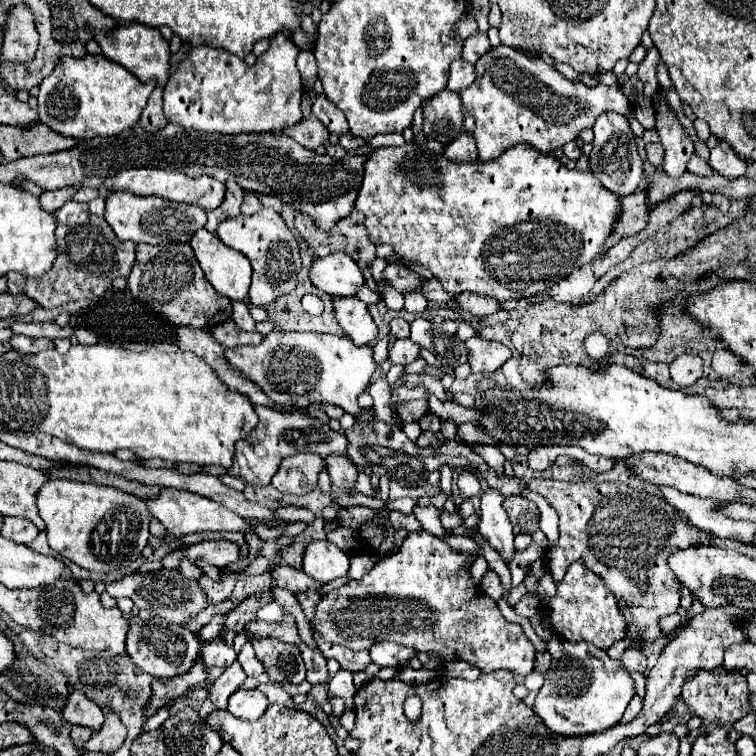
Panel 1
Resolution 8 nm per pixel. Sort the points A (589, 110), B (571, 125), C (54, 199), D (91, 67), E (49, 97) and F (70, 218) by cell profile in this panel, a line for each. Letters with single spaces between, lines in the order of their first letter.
A B
C
D E
F

